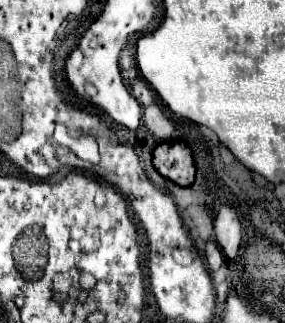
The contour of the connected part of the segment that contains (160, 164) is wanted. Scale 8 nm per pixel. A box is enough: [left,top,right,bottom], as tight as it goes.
[152,141,194,187]

